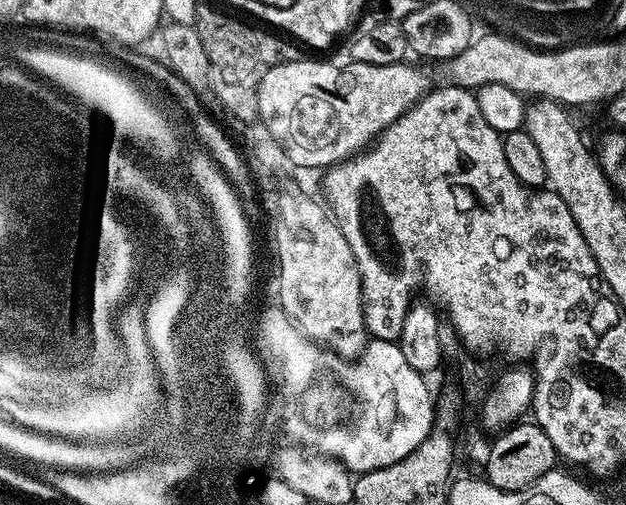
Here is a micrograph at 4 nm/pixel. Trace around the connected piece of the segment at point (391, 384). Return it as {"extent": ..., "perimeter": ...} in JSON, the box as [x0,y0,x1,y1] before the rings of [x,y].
{"extent":[326,338,435,473],"perimeter":[[[371,338],[369,340],[370,344],[366,347],[366,360],[362,364],[349,363],[341,354],[335,353],[332,357],[331,363],[326,363],[326,365],[336,365],[338,367],[338,379],[342,379],[340,385],[344,385],[346,389],[346,397],[348,397],[348,413],[350,421],[348,421],[348,429],[344,429],[344,433],[348,433],[348,445],[346,445],[346,455],[348,459],[342,462],[342,466],[351,473],[363,473],[368,471],[384,469],[385,466],[395,465],[396,462],[401,461],[409,456],[413,450],[416,450],[422,442],[425,441],[427,435],[429,435],[431,428],[435,426],[435,400],[432,398],[430,400],[430,391],[426,388],[427,380],[420,374],[416,369],[412,369],[412,365],[408,365],[408,357],[404,357],[401,346],[397,342],[391,341],[389,339],[376,339]]]}

